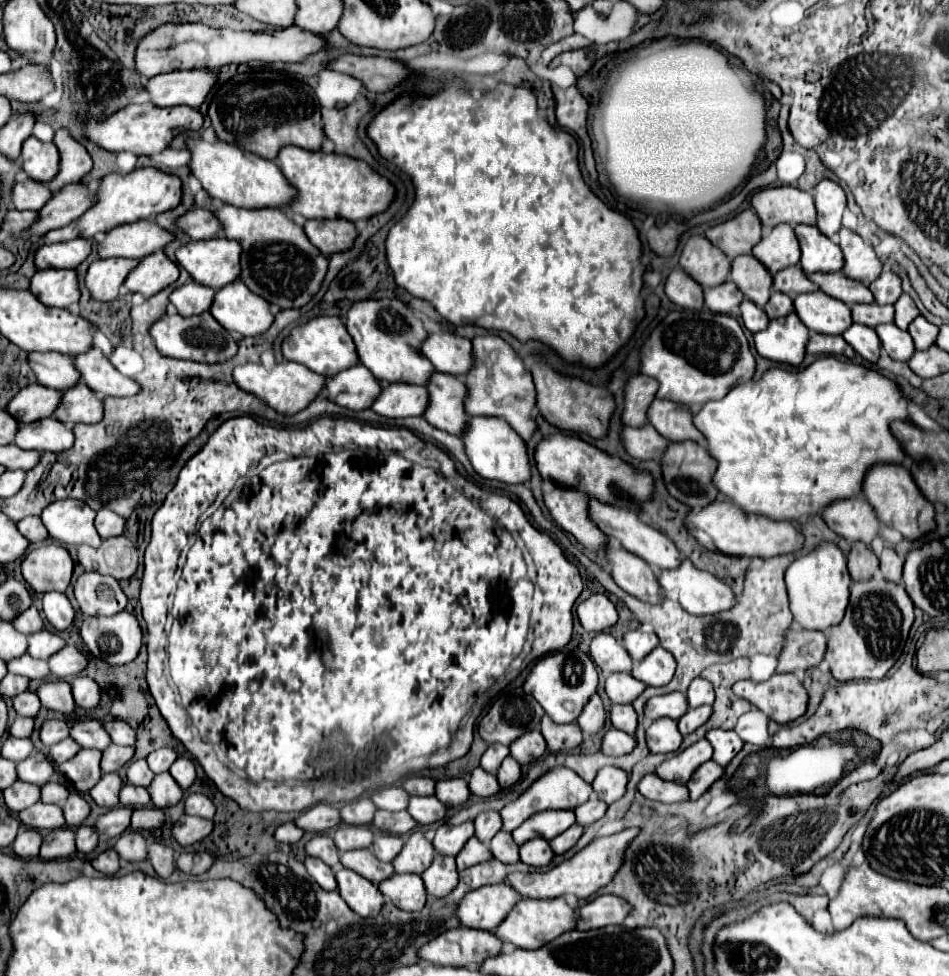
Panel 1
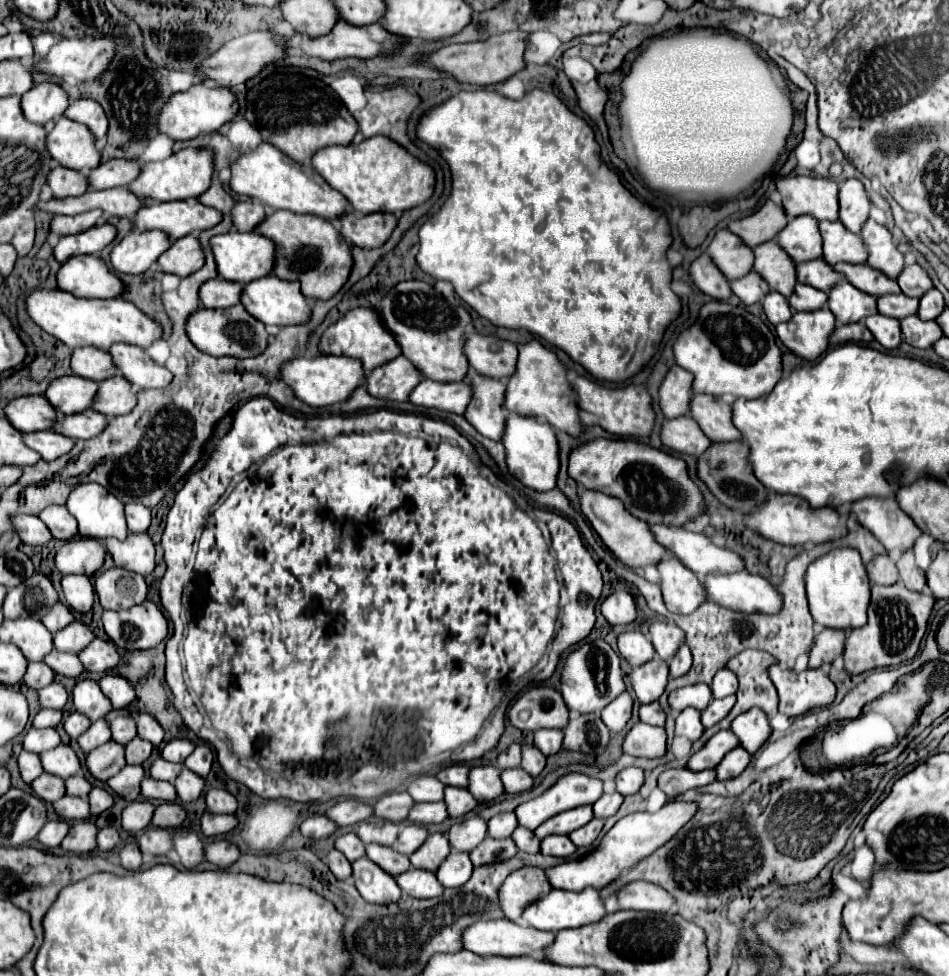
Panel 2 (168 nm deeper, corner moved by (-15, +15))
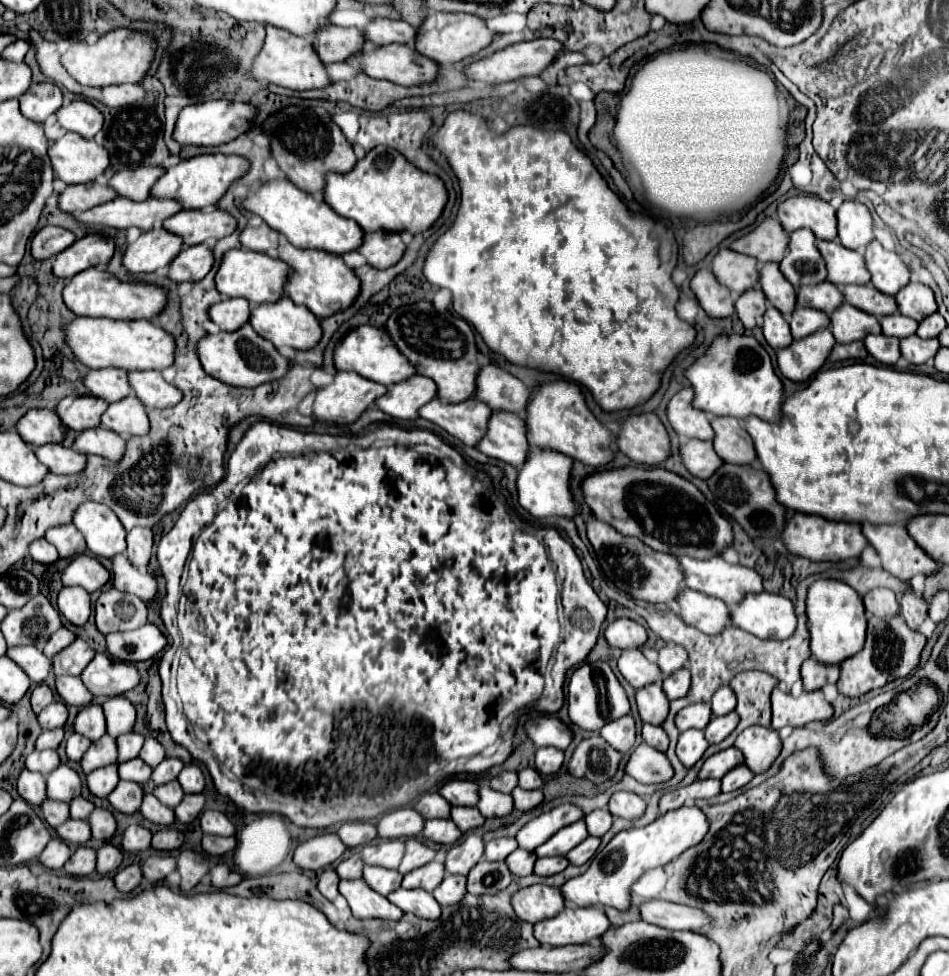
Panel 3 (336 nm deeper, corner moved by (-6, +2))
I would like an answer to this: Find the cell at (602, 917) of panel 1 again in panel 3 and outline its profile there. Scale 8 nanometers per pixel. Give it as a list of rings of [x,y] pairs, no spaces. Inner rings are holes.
[[[659,899],[641,903],[639,913],[643,921],[665,929],[687,929],[687,931],[701,929],[703,931],[709,925],[709,917],[703,911],[687,905],[659,901]]]

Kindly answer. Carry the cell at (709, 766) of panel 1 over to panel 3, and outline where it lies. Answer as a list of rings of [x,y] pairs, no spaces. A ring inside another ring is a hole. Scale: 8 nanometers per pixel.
[[[737,765],[735,769],[731,769],[723,779],[721,779],[721,791],[729,793],[729,791],[737,791],[741,787],[745,787],[751,779],[753,779],[753,771],[749,771],[745,765]]]

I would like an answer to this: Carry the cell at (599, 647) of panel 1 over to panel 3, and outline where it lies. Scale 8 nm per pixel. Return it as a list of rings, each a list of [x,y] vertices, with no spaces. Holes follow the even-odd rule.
[[[625,649],[617,661],[617,667],[627,683],[635,689],[653,683],[659,675],[659,667],[655,663],[649,663],[639,649]]]

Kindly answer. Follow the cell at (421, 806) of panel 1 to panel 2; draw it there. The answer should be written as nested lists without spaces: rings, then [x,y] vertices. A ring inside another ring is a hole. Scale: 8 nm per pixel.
[[[452,786],[446,788],[446,798],[444,798],[444,802],[446,802],[446,806],[448,806],[450,818],[460,818],[460,816],[472,812],[472,810],[478,806],[476,798],[474,798],[466,788],[462,790],[462,788],[452,788]]]

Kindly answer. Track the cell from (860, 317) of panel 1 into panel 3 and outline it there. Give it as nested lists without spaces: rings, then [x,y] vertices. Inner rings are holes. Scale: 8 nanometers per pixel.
[[[893,313],[893,315],[885,315],[881,317],[881,329],[885,335],[891,337],[909,337],[917,331],[917,321],[911,317],[903,317],[901,313]]]

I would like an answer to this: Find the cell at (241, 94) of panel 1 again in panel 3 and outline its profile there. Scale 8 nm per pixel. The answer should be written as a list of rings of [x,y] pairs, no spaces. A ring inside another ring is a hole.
[[[301,105],[283,107],[281,111],[265,119],[261,129],[271,139],[271,155],[277,161],[279,169],[287,175],[291,183],[295,183],[299,189],[307,193],[323,191],[327,171],[347,173],[357,163],[351,143],[345,139],[335,121],[329,117],[319,117],[309,107]]]

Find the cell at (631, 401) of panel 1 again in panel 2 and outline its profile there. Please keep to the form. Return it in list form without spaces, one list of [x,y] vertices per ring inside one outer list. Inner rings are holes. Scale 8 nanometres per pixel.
[[[680,366],[670,368],[660,386],[660,408],[666,418],[680,418],[690,414],[694,376]]]

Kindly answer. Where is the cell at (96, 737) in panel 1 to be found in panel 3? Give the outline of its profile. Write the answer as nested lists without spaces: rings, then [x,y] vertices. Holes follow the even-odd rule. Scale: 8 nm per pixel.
[[[125,733],[123,737],[117,737],[117,763],[125,763],[129,759],[135,759],[141,745],[143,745],[143,735],[139,733]]]

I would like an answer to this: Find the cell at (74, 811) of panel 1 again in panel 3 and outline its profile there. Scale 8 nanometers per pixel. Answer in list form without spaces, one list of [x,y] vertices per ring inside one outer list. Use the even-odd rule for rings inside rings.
[[[93,809],[87,821],[91,825],[93,839],[109,839],[115,833],[115,819],[107,809]]]

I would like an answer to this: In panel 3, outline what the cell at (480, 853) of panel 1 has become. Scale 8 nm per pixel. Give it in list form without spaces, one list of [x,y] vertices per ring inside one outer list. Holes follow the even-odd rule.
[[[479,861],[475,869],[467,875],[467,891],[473,895],[497,893],[511,883],[511,871],[507,869],[505,861]]]

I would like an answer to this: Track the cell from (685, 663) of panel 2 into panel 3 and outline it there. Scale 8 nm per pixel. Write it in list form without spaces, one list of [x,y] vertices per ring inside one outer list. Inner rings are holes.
[[[683,667],[683,669],[675,671],[675,673],[671,673],[663,681],[663,691],[667,693],[669,699],[681,699],[681,697],[687,695],[689,685],[691,685],[691,675],[689,675],[689,669]]]

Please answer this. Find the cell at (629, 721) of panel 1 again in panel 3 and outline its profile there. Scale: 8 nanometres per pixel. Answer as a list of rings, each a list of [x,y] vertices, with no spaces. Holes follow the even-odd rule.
[[[643,725],[643,741],[651,747],[655,747],[657,751],[665,751],[667,745],[669,745],[669,739],[665,735],[665,731],[659,727],[659,725]]]

